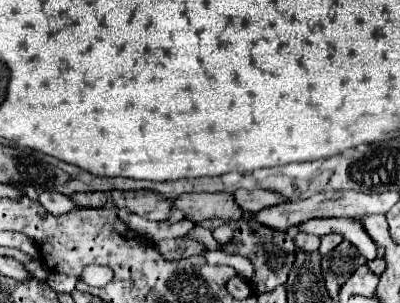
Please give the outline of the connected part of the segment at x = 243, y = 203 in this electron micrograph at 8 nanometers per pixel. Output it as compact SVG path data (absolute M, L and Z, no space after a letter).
M237 189L233 193L233 199L235 199L235 203L243 211L251 211L251 213L257 213L257 211L261 211L265 207L281 203L281 197L277 193L273 193L273 191L261 191L261 189L255 189L255 191Z

